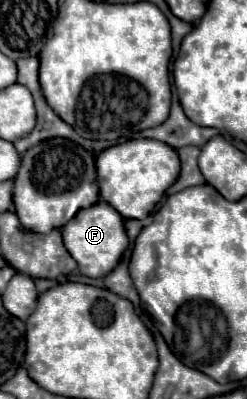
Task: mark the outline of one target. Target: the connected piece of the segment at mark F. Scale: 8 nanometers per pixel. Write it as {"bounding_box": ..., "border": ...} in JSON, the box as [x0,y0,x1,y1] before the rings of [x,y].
{"bounding_box":[62,201,128,277],"border":[[[98,201],[92,207],[80,209],[76,217],[62,227],[62,237],[68,253],[76,259],[78,269],[86,277],[104,277],[108,275],[120,261],[122,253],[128,247],[128,237],[124,231],[124,217],[112,209],[106,201]]]}

